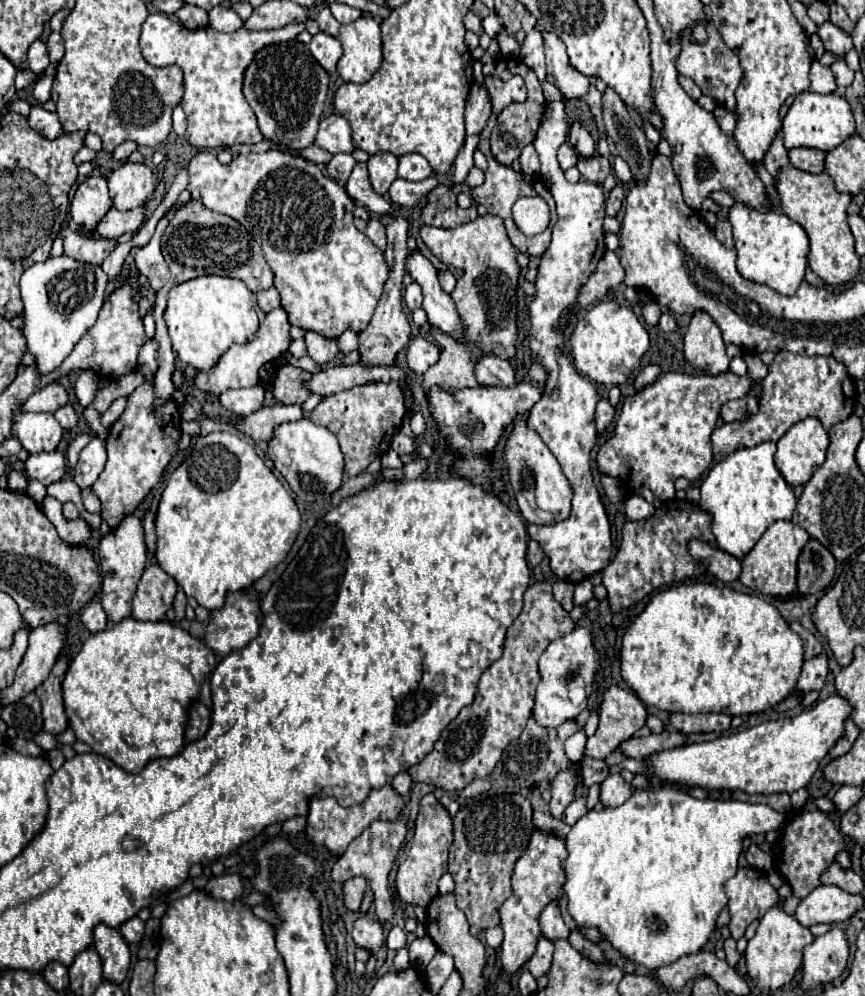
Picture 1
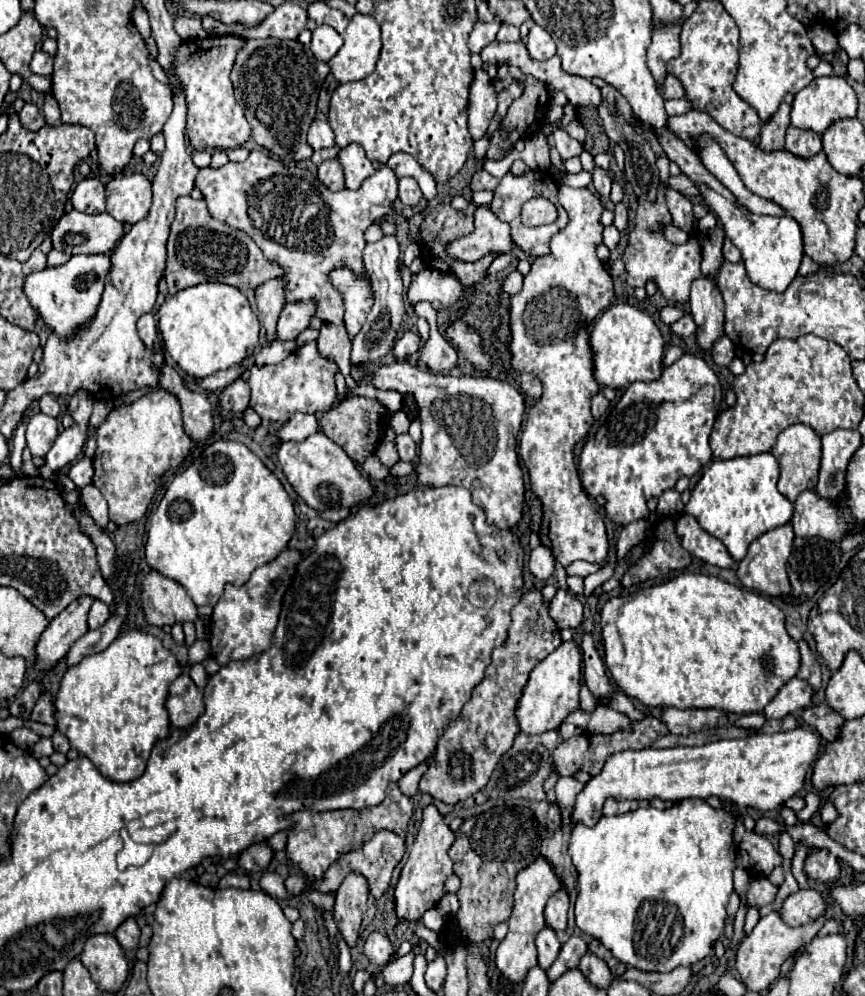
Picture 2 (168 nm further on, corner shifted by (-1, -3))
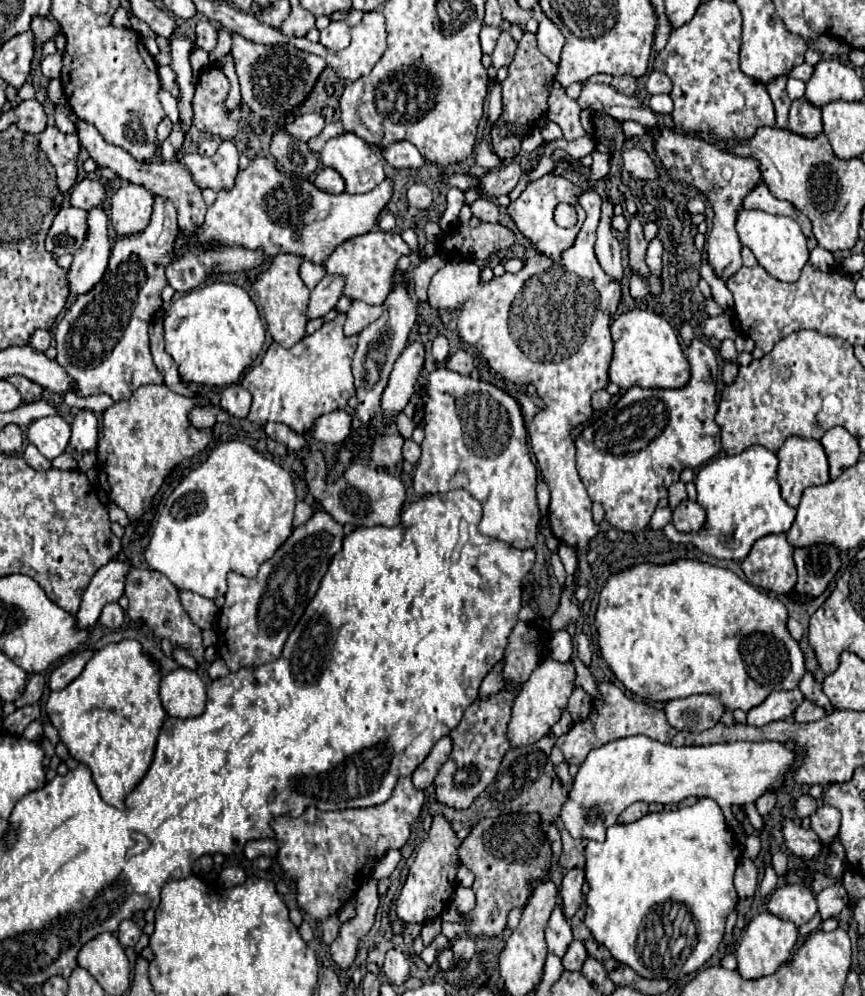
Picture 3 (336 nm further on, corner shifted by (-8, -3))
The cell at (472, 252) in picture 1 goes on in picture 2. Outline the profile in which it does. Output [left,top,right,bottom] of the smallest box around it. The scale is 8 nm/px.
[446,206,512,262]

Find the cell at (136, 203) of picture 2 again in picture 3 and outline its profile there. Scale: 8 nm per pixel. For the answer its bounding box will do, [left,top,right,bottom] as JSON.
[111,184,155,234]

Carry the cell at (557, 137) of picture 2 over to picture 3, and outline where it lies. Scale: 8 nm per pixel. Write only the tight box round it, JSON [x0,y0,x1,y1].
[549,84,585,140]

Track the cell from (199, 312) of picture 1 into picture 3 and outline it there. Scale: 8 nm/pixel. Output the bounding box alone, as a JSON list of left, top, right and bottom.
[165,281,265,386]

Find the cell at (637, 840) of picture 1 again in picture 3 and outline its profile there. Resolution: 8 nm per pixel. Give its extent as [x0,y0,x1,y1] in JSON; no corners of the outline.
[585,796,739,980]

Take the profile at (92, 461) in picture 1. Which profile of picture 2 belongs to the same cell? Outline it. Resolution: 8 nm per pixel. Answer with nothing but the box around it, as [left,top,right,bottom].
[68,458,92,488]

